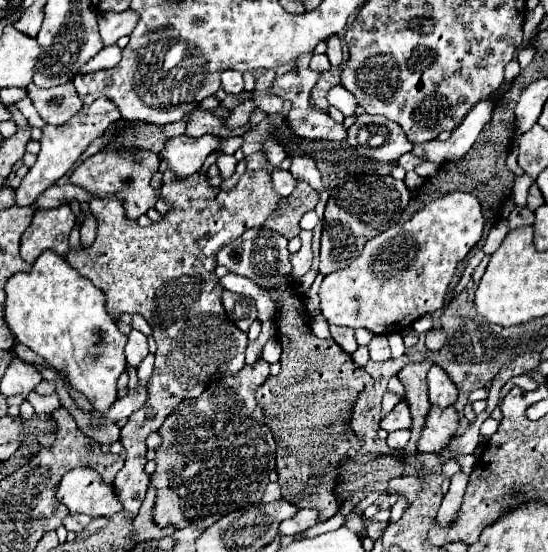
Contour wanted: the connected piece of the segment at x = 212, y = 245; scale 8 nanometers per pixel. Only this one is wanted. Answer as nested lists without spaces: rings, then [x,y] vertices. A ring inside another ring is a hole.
[[[165,170],[163,174],[163,190],[161,198],[171,204],[171,210],[167,216],[163,216],[161,222],[151,224],[149,228],[139,226],[135,220],[129,220],[123,216],[125,204],[117,196],[111,198],[97,198],[85,188],[79,188],[77,184],[55,184],[39,196],[35,202],[37,208],[55,208],[61,202],[77,198],[79,202],[89,204],[89,212],[97,220],[97,238],[91,246],[79,246],[77,250],[69,248],[67,252],[67,262],[85,278],[89,278],[107,298],[107,312],[111,314],[113,320],[119,320],[121,314],[141,314],[149,326],[155,332],[155,342],[157,342],[157,352],[155,352],[155,370],[149,380],[149,400],[133,412],[129,422],[121,428],[121,444],[127,452],[125,466],[119,470],[119,474],[113,480],[113,486],[117,490],[117,496],[123,502],[123,510],[127,512],[127,520],[135,516],[143,504],[145,490],[149,486],[149,474],[145,472],[147,464],[147,436],[163,426],[163,420],[175,412],[177,404],[197,398],[203,394],[209,382],[219,380],[223,376],[233,376],[245,366],[245,348],[247,348],[247,334],[241,332],[235,324],[231,324],[223,304],[221,304],[221,294],[223,286],[219,278],[215,276],[215,256],[217,252],[229,244],[231,240],[239,238],[245,230],[253,226],[263,226],[265,220],[287,206],[287,198],[279,196],[273,190],[271,184],[271,172],[269,170],[247,170],[237,186],[231,190],[221,190],[213,188],[207,182],[205,172],[195,172],[195,176],[187,178],[177,178],[173,170]]]

